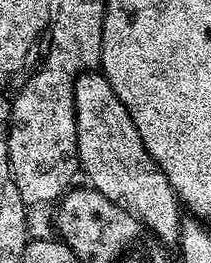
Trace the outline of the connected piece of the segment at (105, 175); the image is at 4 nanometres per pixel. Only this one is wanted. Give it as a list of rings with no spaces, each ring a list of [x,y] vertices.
[[[101,71],[83,72],[79,76],[74,87],[74,105],[78,119],[78,162],[90,179],[89,187],[131,212],[160,243],[177,245],[182,239],[184,219],[179,198],[148,154],[124,102],[116,98]]]

